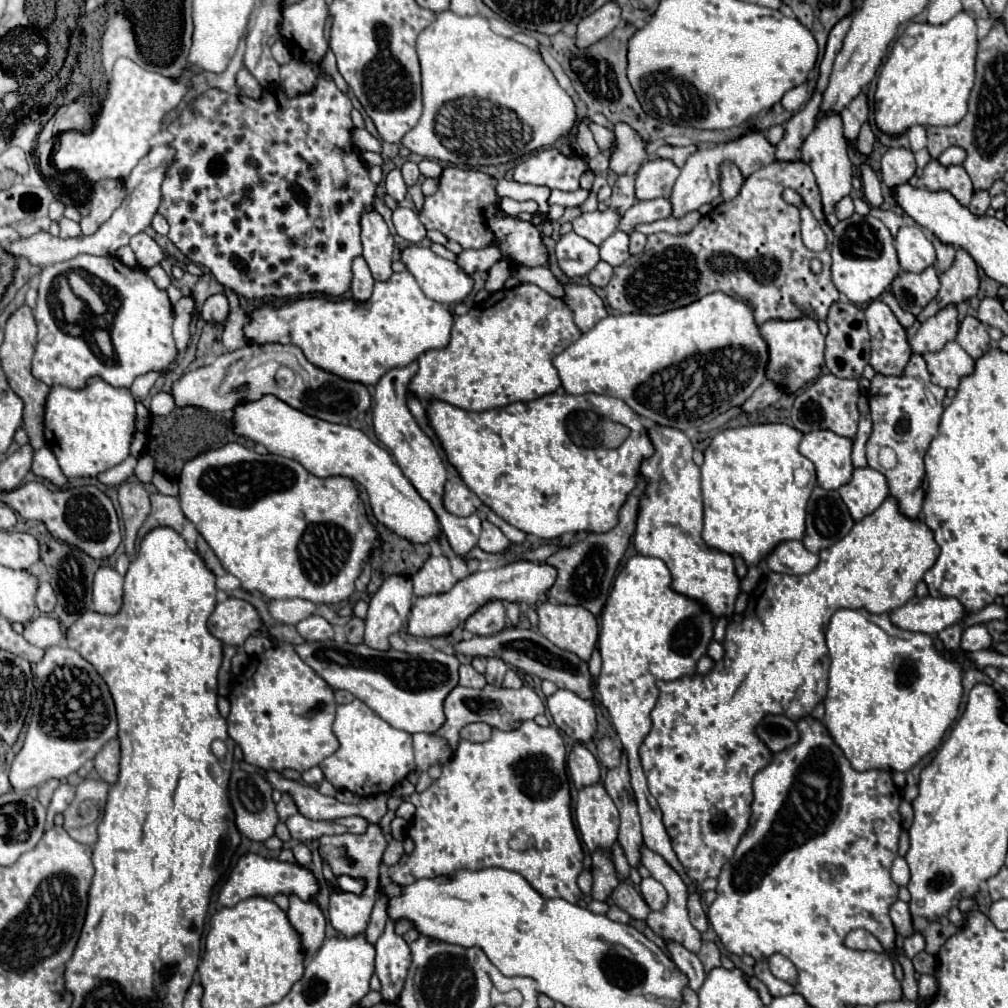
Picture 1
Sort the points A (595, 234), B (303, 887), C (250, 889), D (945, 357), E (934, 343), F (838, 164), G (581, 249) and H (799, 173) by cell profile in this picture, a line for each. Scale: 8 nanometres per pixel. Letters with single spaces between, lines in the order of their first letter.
A
B C
D
E
F
G
H

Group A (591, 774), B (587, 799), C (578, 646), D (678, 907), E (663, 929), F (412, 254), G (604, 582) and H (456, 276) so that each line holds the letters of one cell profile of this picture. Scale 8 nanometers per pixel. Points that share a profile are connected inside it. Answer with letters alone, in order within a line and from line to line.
A
B
C
D E
F H
G

